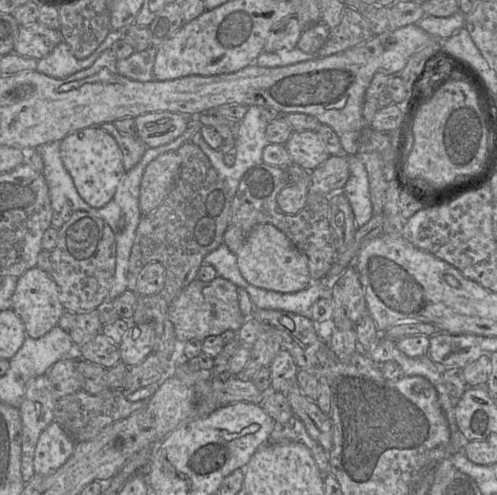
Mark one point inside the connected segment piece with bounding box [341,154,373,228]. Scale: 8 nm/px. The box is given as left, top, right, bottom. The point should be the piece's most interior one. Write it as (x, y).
(356, 189)

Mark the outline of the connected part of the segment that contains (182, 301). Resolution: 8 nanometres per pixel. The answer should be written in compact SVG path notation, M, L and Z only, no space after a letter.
M217 277L212 281L193 280L170 307L170 320L180 343L190 339L203 341L208 336L218 336L224 331L239 331L247 318L241 312L238 287L231 281Z

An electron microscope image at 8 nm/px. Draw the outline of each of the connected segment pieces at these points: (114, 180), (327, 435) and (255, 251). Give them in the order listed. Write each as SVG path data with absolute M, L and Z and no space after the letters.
M88 127L68 134L60 141L60 156L81 198L94 208L102 208L114 197L126 170L116 140L101 127Z
M298 383L283 393L293 414L305 425L307 433L329 453L333 446L333 427L331 417L324 414L316 401L308 399Z
M259 224L250 231L237 254L237 262L244 279L265 290L293 293L307 288L313 282L307 256L272 224Z

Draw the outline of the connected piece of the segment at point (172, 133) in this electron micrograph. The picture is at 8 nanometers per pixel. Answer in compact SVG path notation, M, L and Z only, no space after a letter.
M154 112L135 119L137 136L148 148L167 144L179 137L189 125L188 117L171 112Z

